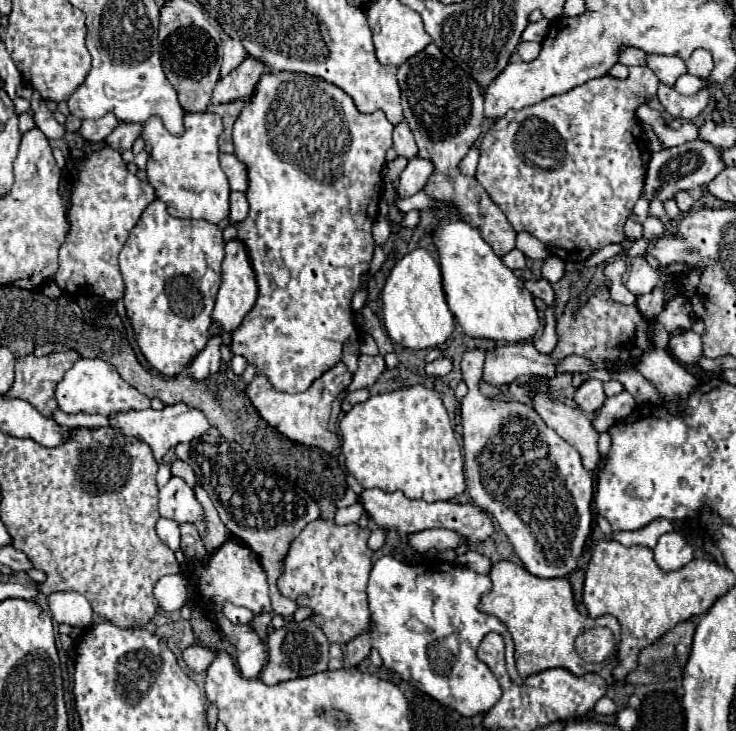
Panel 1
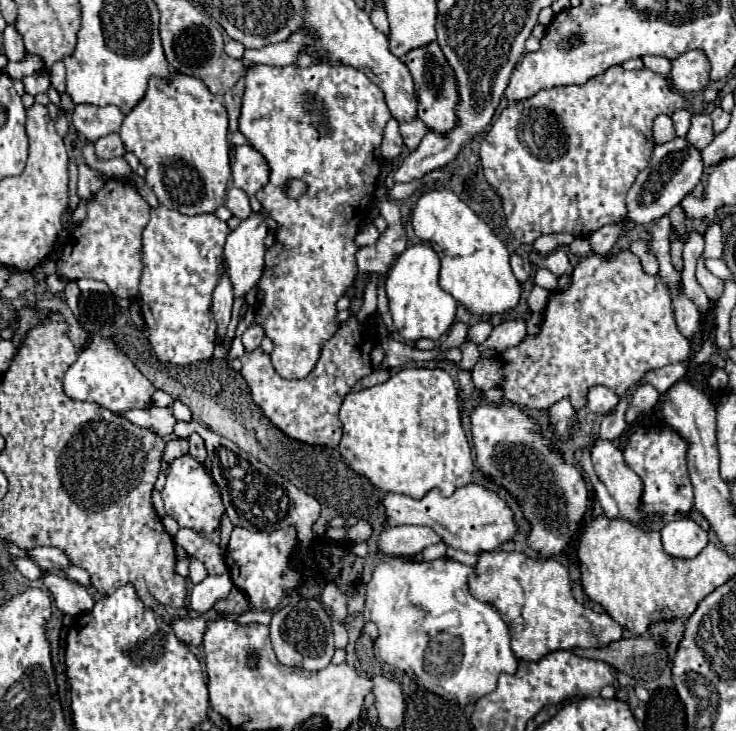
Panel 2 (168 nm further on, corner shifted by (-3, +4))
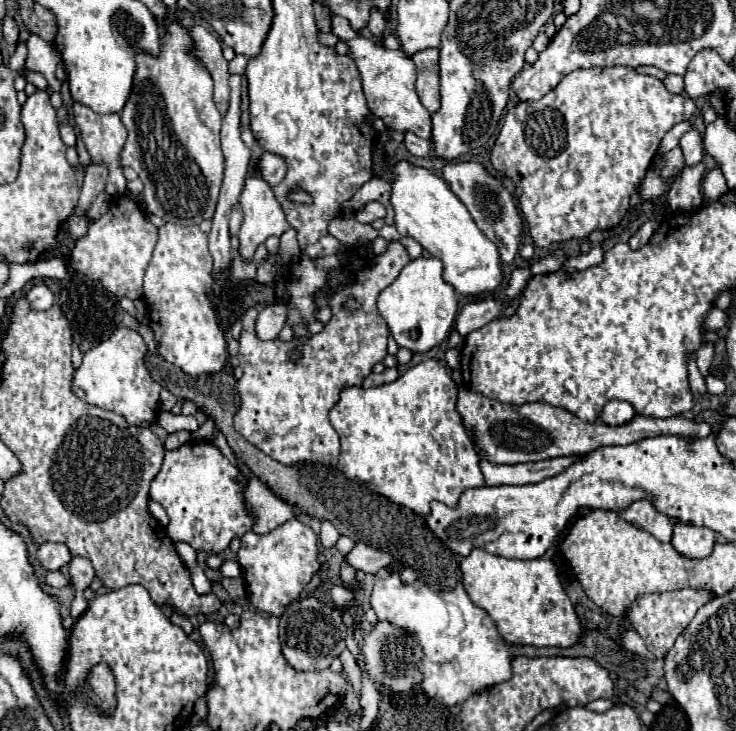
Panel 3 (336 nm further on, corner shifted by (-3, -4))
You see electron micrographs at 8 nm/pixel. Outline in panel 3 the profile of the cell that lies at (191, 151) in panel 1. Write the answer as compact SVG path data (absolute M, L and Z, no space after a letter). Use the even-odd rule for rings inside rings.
M172 24L166 28L166 34L162 36L162 46L160 46L160 56L158 58L152 58L152 56L146 56L146 54L138 54L136 56L136 76L134 76L134 88L132 88L132 94L120 114L122 118L122 124L126 126L128 130L128 140L120 152L120 166L130 166L138 172L140 180L144 182L144 206L148 212L160 216L164 222L172 222L172 224L200 224L202 220L210 220L214 210L216 210L216 198L218 198L218 192L220 192L220 186L222 186L222 176L224 176L224 156L222 156L222 150L220 150L220 126L222 126L222 114L218 112L218 108L214 106L214 100L212 100L212 78L208 74L208 70L190 56L190 50L192 50L192 40L188 36L188 32L178 26L178 24Z

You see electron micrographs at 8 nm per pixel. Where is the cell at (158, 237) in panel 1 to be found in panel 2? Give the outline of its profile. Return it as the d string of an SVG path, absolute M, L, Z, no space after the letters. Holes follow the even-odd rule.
M164 206L152 208L148 226L144 228L144 272L140 278L140 306L142 316L148 326L148 340L162 362L172 364L192 364L208 360L214 356L218 344L216 320L212 314L212 292L216 288L216 278L220 278L220 262L224 258L224 238L228 236L228 226L214 214L184 216L176 210Z

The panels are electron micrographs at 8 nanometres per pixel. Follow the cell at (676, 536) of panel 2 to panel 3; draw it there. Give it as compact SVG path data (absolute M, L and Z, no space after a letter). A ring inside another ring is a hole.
M676 524L672 534L672 546L680 556L686 558L706 558L712 554L712 536L708 528L698 528L694 524Z

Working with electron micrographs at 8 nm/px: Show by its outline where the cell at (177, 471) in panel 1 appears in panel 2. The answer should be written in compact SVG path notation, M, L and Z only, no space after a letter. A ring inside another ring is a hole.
M172 438L166 442L164 448L164 462L172 462L172 458L178 458L180 454L188 452L188 440L186 438Z

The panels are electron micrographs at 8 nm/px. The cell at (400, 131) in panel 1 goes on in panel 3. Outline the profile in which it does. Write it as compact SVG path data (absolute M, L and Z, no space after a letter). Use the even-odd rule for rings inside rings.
M406 132L404 146L406 146L408 152L414 154L414 156L422 156L422 158L426 158L426 156L430 154L430 142L424 140L424 138L418 138L414 132Z

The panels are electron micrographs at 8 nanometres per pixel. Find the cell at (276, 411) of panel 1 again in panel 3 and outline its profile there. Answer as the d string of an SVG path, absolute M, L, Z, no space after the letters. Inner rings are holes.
M390 242L386 254L372 256L370 264L358 270L356 282L344 286L330 298L332 320L326 324L324 332L308 338L308 342L302 346L302 360L298 364L288 360L288 350L298 344L296 340L262 342L254 334L254 320L258 310L250 308L242 316L238 354L240 368L244 372L238 380L242 406L234 418L234 428L248 442L258 446L270 458L288 466L298 462L320 462L326 466L336 466L340 440L328 420L328 414L340 400L340 390L344 390L344 386L362 386L374 364L386 358L388 326L376 308L376 298L396 280L408 262L410 256L400 242ZM350 298L360 302L356 310L344 308L344 302Z

